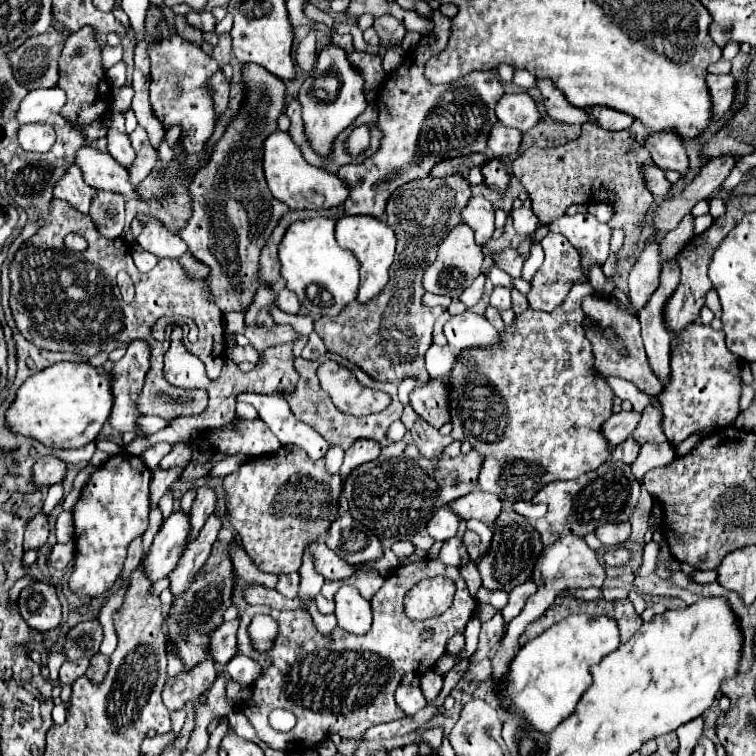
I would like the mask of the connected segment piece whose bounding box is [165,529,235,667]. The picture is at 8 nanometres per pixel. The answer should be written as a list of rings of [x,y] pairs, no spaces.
[[[225,529],[225,537],[217,539],[217,551],[211,551],[205,567],[199,571],[197,579],[193,581],[193,587],[185,591],[181,599],[175,599],[175,603],[169,609],[169,617],[165,621],[167,635],[175,643],[177,653],[181,655],[185,667],[197,665],[201,659],[209,653],[209,631],[213,627],[219,627],[223,623],[223,613],[231,605],[231,587],[233,587],[233,565],[229,563],[229,543],[233,539],[233,531]]]

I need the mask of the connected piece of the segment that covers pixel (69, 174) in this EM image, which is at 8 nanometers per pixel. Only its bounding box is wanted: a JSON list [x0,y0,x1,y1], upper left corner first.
[53,165,93,213]

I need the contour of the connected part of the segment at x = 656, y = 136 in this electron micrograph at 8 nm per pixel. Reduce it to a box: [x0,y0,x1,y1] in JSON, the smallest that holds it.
[645,131,689,173]

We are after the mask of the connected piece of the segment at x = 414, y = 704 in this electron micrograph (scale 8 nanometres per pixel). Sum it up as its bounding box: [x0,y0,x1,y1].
[395,683,427,715]

